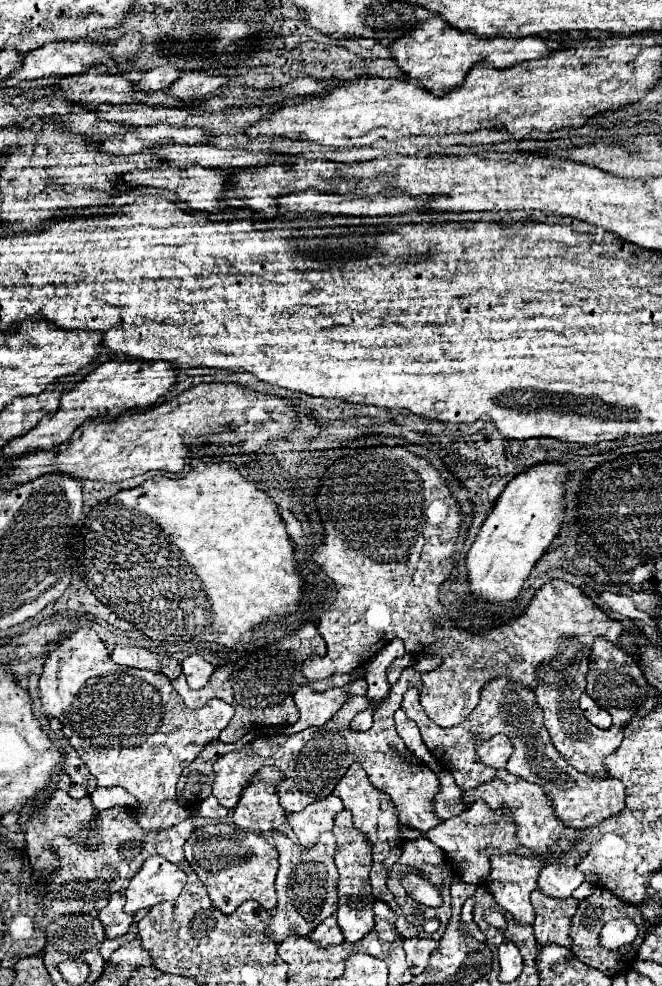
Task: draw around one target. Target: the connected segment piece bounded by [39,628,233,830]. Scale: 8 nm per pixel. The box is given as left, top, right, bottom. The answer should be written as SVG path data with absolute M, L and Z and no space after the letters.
M79 628L77 632L65 636L53 652L49 652L39 678L39 688L43 714L57 716L61 720L67 740L75 746L89 772L97 778L97 784L123 786L131 796L135 796L137 812L133 812L133 816L143 830L171 828L191 816L187 808L177 804L175 784L181 776L181 766L185 770L199 756L203 746L217 740L219 732L233 718L231 704L213 698L213 706L203 706L197 710L187 708L183 698L171 688L167 676L115 664L109 650L91 628Z

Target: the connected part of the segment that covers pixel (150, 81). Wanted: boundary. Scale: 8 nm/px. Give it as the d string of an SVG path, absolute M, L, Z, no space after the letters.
M165 64L163 68L155 68L155 70L145 72L141 76L141 80L135 84L135 88L139 92L145 92L145 94L157 92L157 90L167 90L179 76L181 76L179 70L175 70L173 66Z

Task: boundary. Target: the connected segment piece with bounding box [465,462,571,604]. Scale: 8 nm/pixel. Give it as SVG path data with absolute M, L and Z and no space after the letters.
M541 462L517 474L505 486L505 490L499 494L493 506L493 512L483 522L477 534L477 540L471 546L467 560L465 560L467 570L469 570L469 588L475 596L483 596L483 598L489 598L491 602L501 602L501 604L513 602L517 598L531 568L545 554L545 550L549 548L549 544L553 542L553 538L557 536L561 528L563 516L565 516L565 480L569 480L569 476L571 474L567 466L557 464L557 462Z

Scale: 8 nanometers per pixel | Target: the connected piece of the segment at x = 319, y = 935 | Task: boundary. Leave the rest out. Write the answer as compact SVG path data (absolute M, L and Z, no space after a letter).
M335 916L323 920L309 936L313 942L317 942L321 948L329 948L329 946L337 946L343 942L343 934L339 932L339 926L337 926L337 920Z

